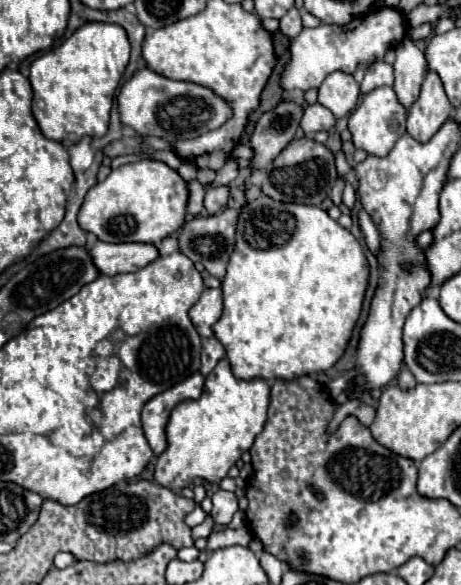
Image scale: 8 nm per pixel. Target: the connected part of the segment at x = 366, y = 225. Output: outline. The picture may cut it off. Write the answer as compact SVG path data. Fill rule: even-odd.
M361 209L358 213L358 221L368 248L375 256L378 255L381 247L381 236L374 222L364 209Z

